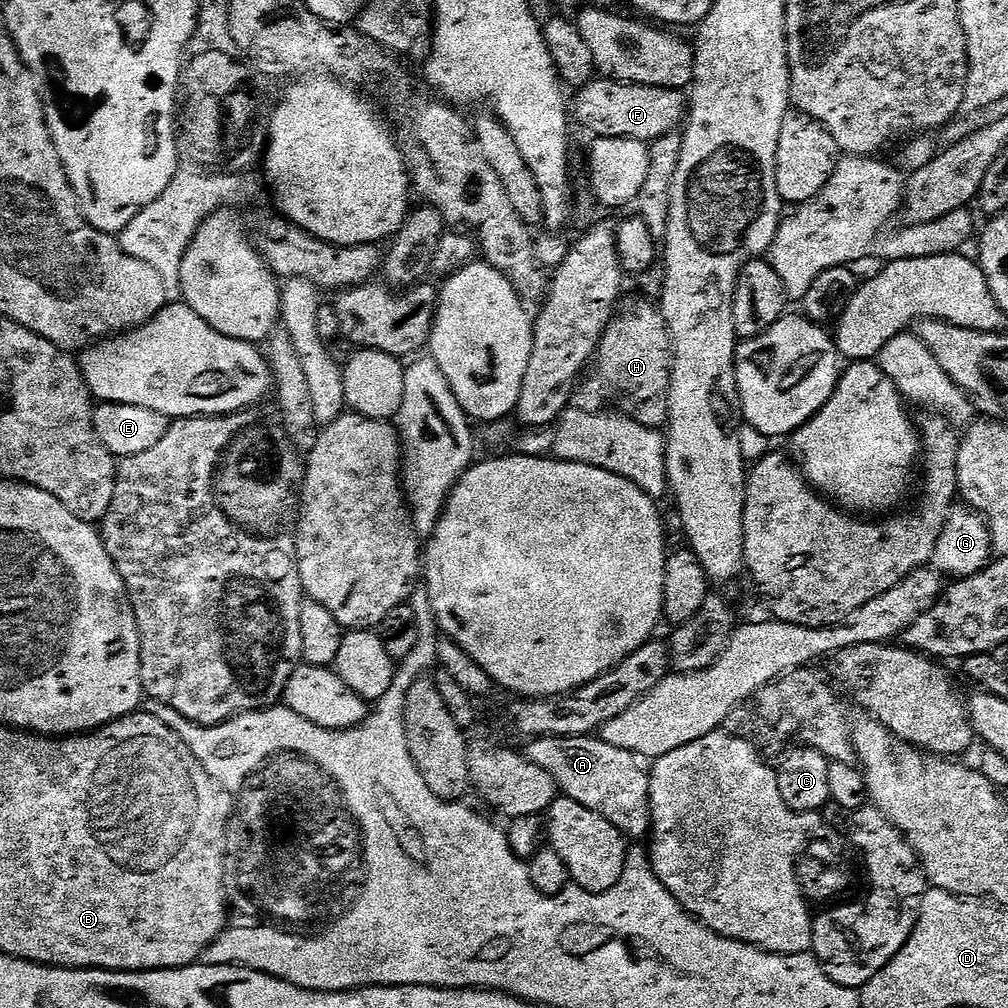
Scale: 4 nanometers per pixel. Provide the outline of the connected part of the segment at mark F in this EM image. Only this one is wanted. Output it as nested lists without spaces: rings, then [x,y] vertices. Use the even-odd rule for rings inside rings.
[[[594,78],[584,88],[575,93],[576,101],[571,101],[570,108],[574,120],[581,124],[593,137],[606,139],[634,139],[651,142],[666,134],[677,131],[685,123],[690,107],[685,93],[679,88],[655,88],[641,84],[619,84],[616,80]]]

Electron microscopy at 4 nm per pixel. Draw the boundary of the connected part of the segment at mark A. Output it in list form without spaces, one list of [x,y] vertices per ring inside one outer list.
[[[538,736],[527,741],[526,755],[534,765],[546,770],[553,778],[557,789],[574,802],[594,810],[594,814],[602,814],[606,822],[610,822],[625,837],[644,838],[652,827],[652,807],[650,806],[649,773],[643,768],[638,757],[626,750],[618,750],[618,746],[610,746],[610,742],[591,736]]]

